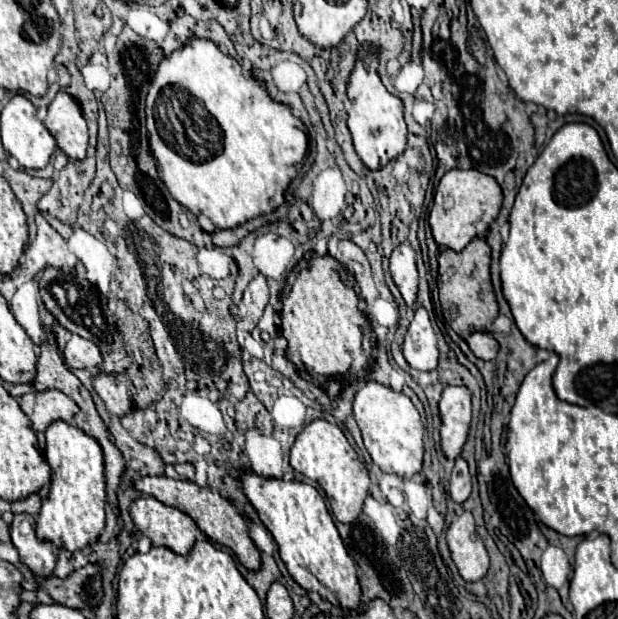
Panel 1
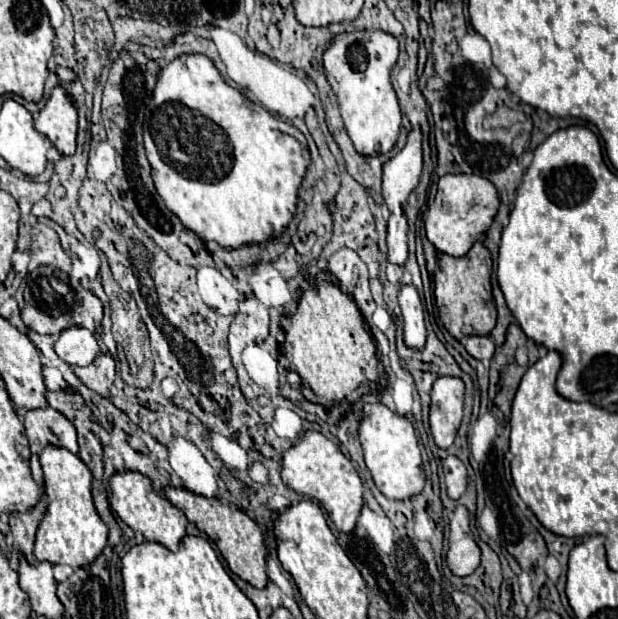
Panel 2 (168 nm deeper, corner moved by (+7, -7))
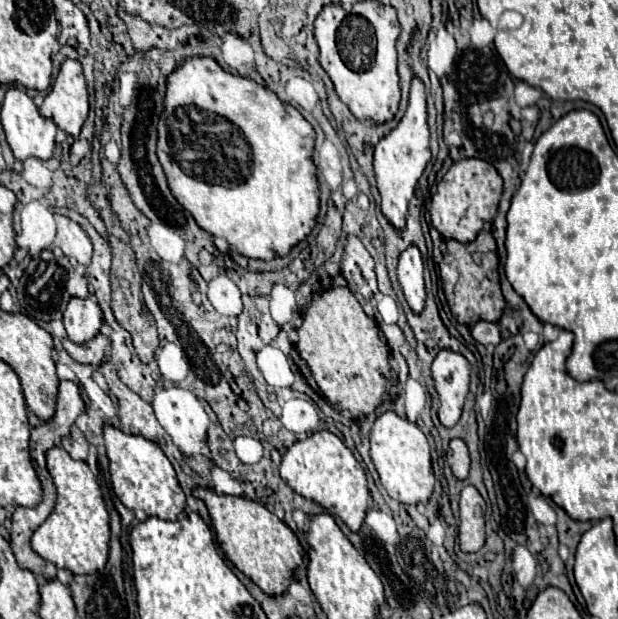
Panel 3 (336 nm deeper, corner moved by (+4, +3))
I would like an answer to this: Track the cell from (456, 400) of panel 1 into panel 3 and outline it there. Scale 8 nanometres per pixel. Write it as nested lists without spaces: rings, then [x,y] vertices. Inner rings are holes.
[[[442,350],[432,362],[432,378],[440,396],[438,418],[446,428],[456,426],[468,394],[470,364],[462,354]]]

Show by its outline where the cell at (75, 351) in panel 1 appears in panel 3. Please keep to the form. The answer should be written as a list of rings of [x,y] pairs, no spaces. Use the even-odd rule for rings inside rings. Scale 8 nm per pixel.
[[[96,298],[70,300],[64,312],[64,328],[68,340],[72,340],[74,344],[84,344],[92,340],[96,334],[100,334],[100,326],[102,326],[102,310],[98,308]]]

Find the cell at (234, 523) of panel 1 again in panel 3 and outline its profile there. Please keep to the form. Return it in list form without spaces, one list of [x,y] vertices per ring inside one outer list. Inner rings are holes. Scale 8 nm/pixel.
[[[196,488],[192,494],[206,504],[212,526],[216,530],[216,538],[228,560],[254,584],[258,584],[266,594],[276,596],[286,592],[286,578],[294,572],[296,566],[302,564],[302,546],[298,544],[294,532],[280,518],[276,518],[276,514],[272,514],[254,500],[216,494],[210,488]]]

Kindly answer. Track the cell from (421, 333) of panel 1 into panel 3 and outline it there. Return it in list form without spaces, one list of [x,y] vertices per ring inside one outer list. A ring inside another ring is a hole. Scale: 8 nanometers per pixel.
[[[410,246],[400,254],[398,260],[398,282],[404,290],[404,298],[414,314],[420,314],[426,300],[424,278],[422,278],[422,256],[416,246]]]

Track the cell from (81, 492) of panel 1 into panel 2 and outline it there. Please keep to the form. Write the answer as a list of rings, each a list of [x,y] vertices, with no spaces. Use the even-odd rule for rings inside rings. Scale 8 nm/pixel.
[[[47,446],[39,456],[45,488],[49,494],[49,508],[41,520],[35,538],[35,558],[39,562],[67,564],[71,568],[89,566],[107,546],[107,526],[99,518],[91,498],[91,470],[85,462],[65,448]]]

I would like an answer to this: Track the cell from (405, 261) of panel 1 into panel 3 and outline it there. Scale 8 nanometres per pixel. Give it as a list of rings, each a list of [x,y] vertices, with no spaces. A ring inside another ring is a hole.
[[[414,78],[410,86],[410,104],[406,114],[402,116],[400,124],[386,138],[382,138],[374,148],[374,172],[382,196],[382,204],[380,204],[382,214],[396,230],[402,230],[406,226],[408,204],[414,198],[414,188],[418,184],[418,178],[422,176],[426,164],[430,162],[430,132],[428,132],[426,116],[428,114],[426,114],[424,84],[418,78]]]

